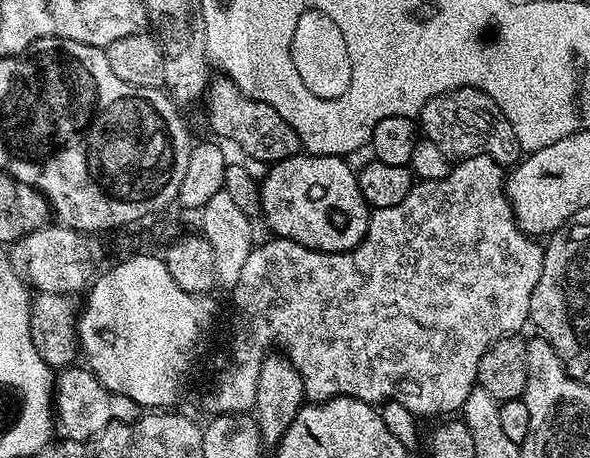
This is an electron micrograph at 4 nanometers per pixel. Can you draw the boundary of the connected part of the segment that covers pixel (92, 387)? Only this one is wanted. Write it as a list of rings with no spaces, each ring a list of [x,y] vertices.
[[[85,365],[67,366],[57,375],[54,388],[54,413],[56,426],[61,437],[71,442],[83,442],[95,438],[104,428],[113,422],[135,422],[140,417],[140,408],[136,400],[128,400],[128,396],[120,396],[104,384]]]

